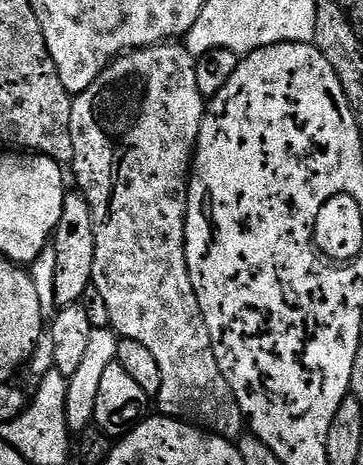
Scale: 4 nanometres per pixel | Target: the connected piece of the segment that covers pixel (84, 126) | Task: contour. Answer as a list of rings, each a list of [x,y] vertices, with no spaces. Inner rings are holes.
[[[165,43],[151,45],[149,49],[134,49],[130,53],[121,53],[115,61],[108,64],[94,83],[86,87],[86,91],[75,94],[72,99],[72,114],[70,115],[70,131],[72,132],[72,146],[74,155],[70,162],[72,173],[76,176],[75,188],[88,198],[90,215],[94,219],[94,263],[92,264],[91,286],[98,289],[99,294],[106,299],[109,308],[111,328],[120,337],[129,337],[138,343],[143,343],[149,351],[154,351],[154,359],[162,371],[162,387],[154,398],[161,414],[173,417],[176,421],[185,421],[188,425],[195,425],[197,429],[205,429],[233,443],[239,442],[245,436],[246,422],[244,412],[228,386],[226,375],[222,375],[222,367],[218,367],[218,359],[214,355],[214,347],[210,339],[210,331],[204,322],[200,304],[196,298],[194,287],[190,283],[190,271],[186,263],[186,219],[188,218],[188,183],[192,172],[192,158],[200,140],[200,128],[204,122],[206,99],[202,91],[198,91],[198,75],[196,74],[196,58],[184,43]]]

